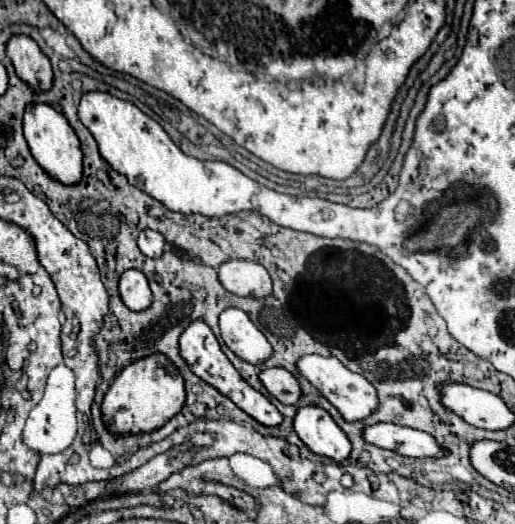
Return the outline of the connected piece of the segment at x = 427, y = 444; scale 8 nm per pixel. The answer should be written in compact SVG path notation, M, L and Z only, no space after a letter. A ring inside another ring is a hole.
M371 424L365 426L361 438L367 444L377 448L393 450L401 456L409 458L425 458L425 456L443 456L445 450L433 440L433 436L397 424Z

